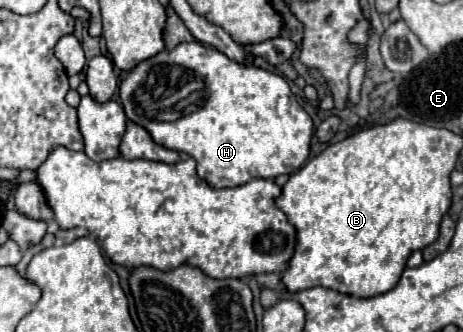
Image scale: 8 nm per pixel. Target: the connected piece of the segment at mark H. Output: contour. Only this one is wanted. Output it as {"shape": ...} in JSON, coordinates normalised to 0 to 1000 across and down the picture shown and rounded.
{"shape":[[[410,127],[410,133],[384,133],[371,157],[363,151],[350,151],[341,157],[337,169],[328,175],[315,175],[307,181],[294,205],[285,205],[272,235],[263,241],[259,253],[259,307],[263,307],[263,325],[272,337],[272,355],[307,386],[320,392],[320,404],[328,410],[328,422],[354,446],[367,446],[367,452],[380,452],[380,458],[402,458],[410,464],[423,488],[428,488],[428,524],[432,536],[441,536],[445,548],[454,548],[458,560],[467,566],[488,566],[488,560],[518,560],[518,554],[531,554],[549,536],[596,536],[605,524],[626,524],[635,512],[644,512],[665,464],[670,464],[670,422],[674,422],[674,398],[678,398],[678,380],[674,380],[674,355],[652,331],[652,319],[639,307],[635,283],[626,277],[626,259],[618,253],[613,235],[587,223],[587,217],[575,217],[566,205],[553,205],[553,199],[523,199],[523,193],[510,193],[501,181],[492,181],[484,163],[475,163],[467,145],[458,139],[441,139],[441,133],[428,133],[428,127]]]}

